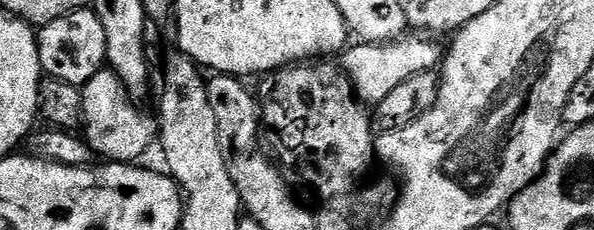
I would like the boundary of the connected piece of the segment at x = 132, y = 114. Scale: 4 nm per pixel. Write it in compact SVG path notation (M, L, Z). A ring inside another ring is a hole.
M110 70L98 72L88 84L82 85L81 91L83 93L81 132L87 147L96 157L103 156L99 158L107 162L130 164L138 161L140 159L138 156L145 155L150 144L156 143L156 117L127 102L129 98L126 89L114 72Z

